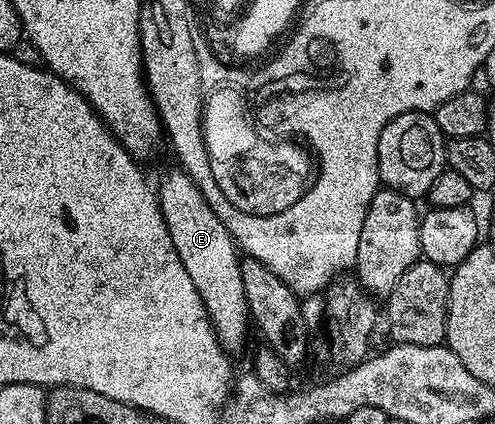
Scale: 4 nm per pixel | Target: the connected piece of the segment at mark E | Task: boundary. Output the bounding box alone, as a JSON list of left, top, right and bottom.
[155,169,251,353]

